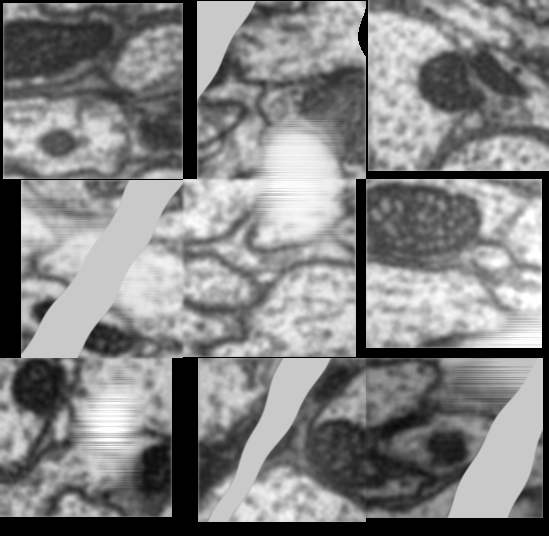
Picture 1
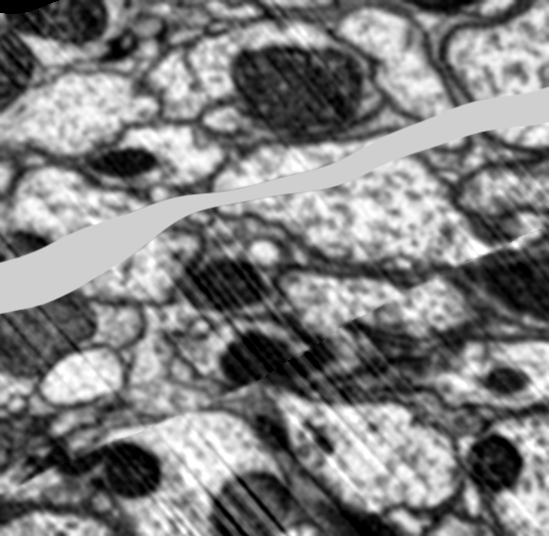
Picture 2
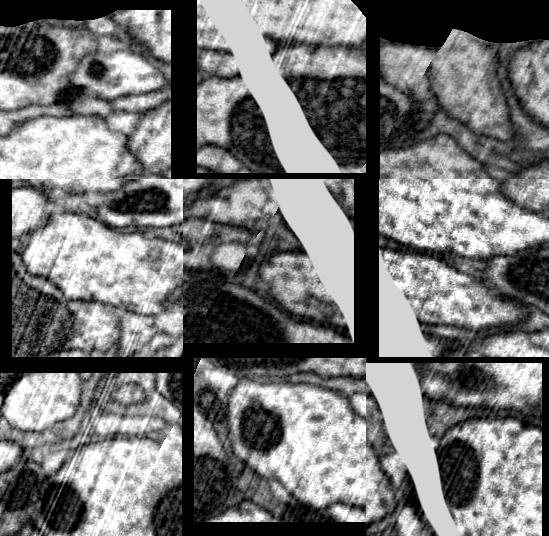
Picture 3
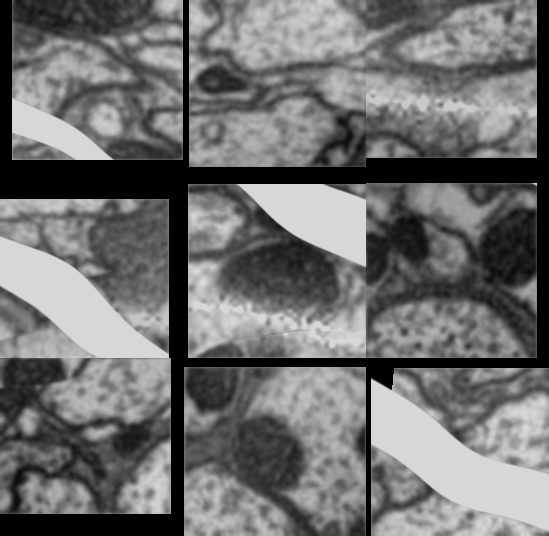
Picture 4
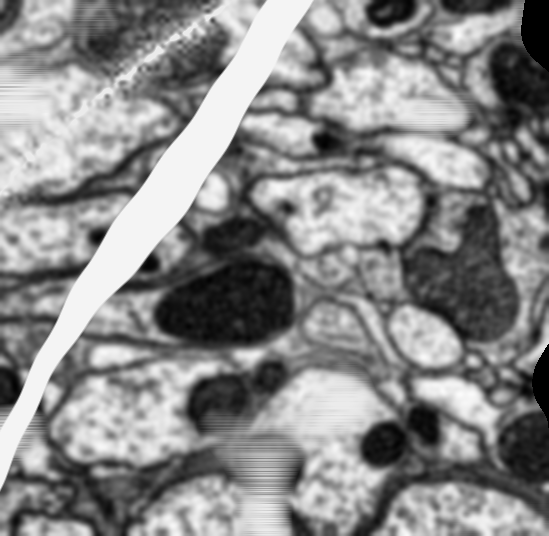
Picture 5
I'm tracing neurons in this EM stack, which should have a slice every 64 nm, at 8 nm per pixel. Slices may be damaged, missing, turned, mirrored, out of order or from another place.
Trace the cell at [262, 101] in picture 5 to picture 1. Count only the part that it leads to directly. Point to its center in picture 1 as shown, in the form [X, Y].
[491, 257]

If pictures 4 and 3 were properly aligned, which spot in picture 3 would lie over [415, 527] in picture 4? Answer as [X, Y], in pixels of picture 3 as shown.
[532, 234]

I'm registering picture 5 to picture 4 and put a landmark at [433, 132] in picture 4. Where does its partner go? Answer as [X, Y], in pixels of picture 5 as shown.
[26, 345]

